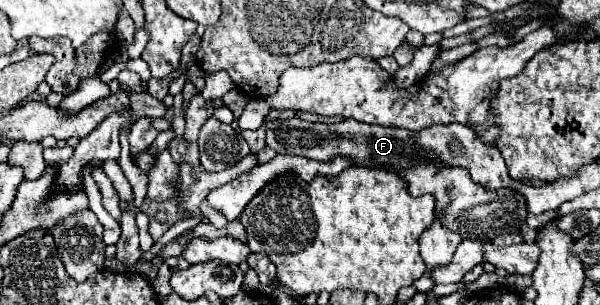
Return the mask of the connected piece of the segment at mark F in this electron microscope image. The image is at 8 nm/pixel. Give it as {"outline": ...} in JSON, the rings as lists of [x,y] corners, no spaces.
{"outline":[[[301,118],[275,120],[265,122],[267,126],[267,146],[277,154],[305,156],[313,160],[331,162],[337,156],[351,158],[357,166],[367,168],[391,168],[397,172],[411,170],[419,164],[435,164],[437,168],[465,168],[471,178],[485,186],[487,190],[499,190],[505,186],[513,186],[511,176],[507,174],[507,166],[503,156],[495,146],[485,146],[477,134],[463,124],[433,124],[419,132],[411,132],[397,126],[377,126],[359,122],[355,118],[347,118],[339,124],[321,124],[321,122],[305,122]]]}

